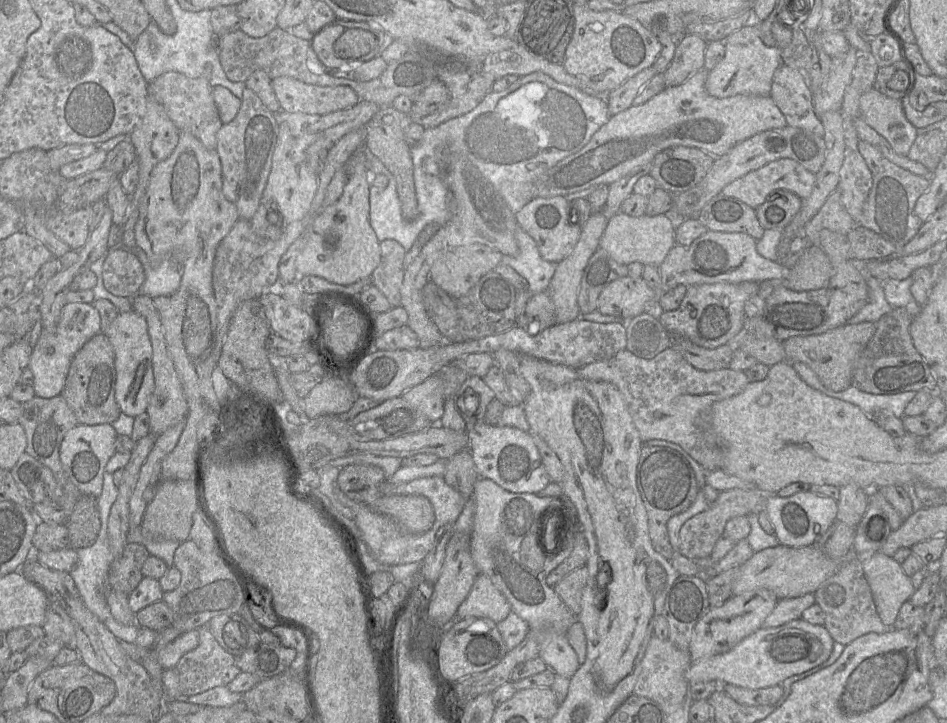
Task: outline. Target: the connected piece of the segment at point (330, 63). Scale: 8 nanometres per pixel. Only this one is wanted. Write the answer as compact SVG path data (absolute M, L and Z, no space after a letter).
M340 22L338 24L329 24L314 34L311 40L311 48L324 66L340 68L355 62L364 61L366 55L357 59L343 59L335 54L334 44L347 28L350 27L346 27L344 22Z

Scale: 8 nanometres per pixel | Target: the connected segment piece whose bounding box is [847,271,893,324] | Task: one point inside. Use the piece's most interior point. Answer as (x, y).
(877, 306)

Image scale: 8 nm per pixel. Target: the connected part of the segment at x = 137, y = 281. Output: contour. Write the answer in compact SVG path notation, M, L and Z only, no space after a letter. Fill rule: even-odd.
M110 248L105 254L102 278L106 290L111 294L130 297L137 295L146 275L141 261L133 251Z

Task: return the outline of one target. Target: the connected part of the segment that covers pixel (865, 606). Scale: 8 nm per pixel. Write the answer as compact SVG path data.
M859 558L844 563L834 575L820 585L814 596L815 603L821 607L825 615L823 626L834 642L846 646L863 635L884 634L890 630L882 623L877 613L873 594L863 571L862 560Z

